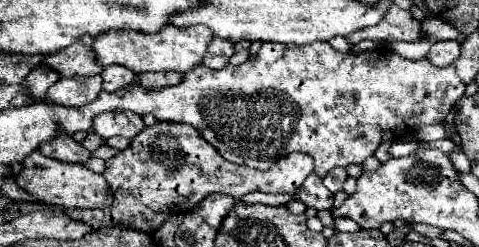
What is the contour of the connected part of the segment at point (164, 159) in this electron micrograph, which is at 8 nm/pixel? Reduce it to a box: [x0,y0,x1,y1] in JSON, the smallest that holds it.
[65,123,313,231]

